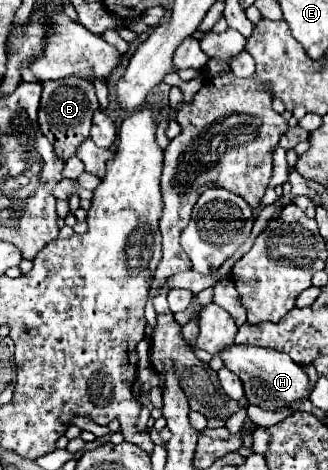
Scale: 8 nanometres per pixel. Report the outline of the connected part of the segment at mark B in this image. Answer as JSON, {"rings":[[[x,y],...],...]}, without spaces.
{"rings":[[[79,78],[69,82],[53,80],[43,84],[41,106],[39,106],[39,128],[55,146],[55,152],[59,158],[67,160],[71,154],[75,154],[77,146],[89,136],[91,116],[95,110],[99,110],[99,102],[95,96],[95,88],[89,80],[87,82]]]}

